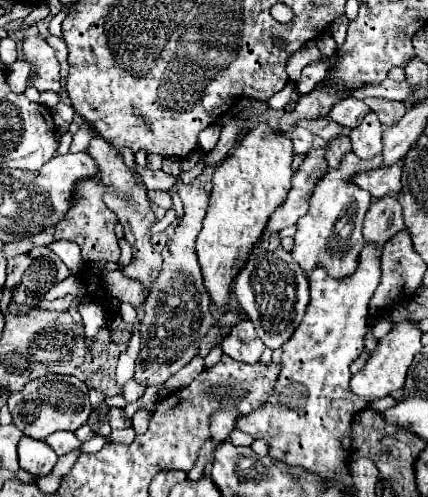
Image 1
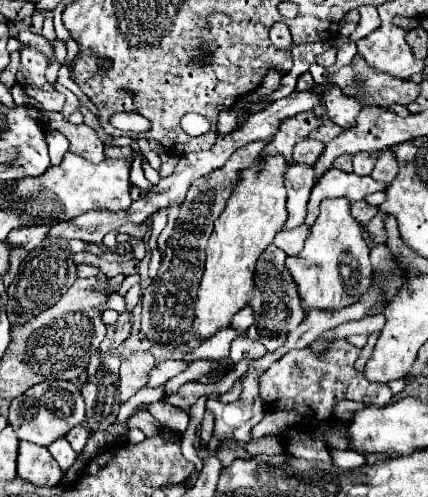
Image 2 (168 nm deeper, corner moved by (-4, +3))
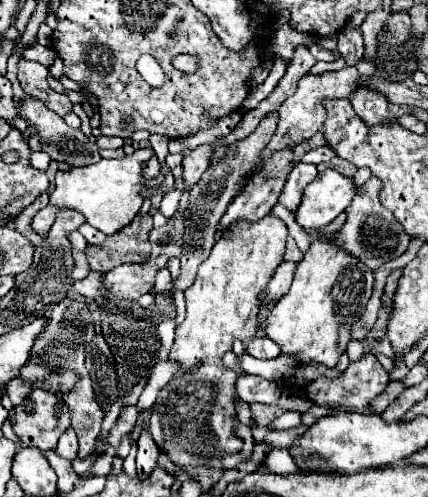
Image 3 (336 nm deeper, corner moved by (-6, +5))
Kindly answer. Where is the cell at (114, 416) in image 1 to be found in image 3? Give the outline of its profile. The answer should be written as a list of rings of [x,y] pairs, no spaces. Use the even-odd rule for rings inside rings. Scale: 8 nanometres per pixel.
[[[144,430],[138,438],[138,454],[136,454],[136,470],[138,470],[138,478],[144,480],[148,478],[158,462],[158,448],[150,436],[148,430]]]

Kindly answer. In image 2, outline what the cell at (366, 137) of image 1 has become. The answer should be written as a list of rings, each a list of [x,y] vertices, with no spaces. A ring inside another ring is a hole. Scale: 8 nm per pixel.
[[[374,150],[374,152],[358,152],[358,154],[354,154],[354,172],[360,174],[360,176],[370,174],[372,168],[374,168],[374,164],[376,164],[376,160],[378,160],[378,154],[380,154],[378,150]]]

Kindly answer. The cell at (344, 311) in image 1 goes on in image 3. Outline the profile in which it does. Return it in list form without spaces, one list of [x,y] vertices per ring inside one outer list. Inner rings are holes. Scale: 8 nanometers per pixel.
[[[364,354],[358,362],[350,362],[350,366],[346,368],[346,372],[340,378],[334,378],[334,380],[318,378],[316,382],[310,382],[306,386],[306,394],[318,406],[330,406],[334,410],[338,410],[338,408],[366,410],[368,404],[376,396],[380,396],[380,392],[386,386],[388,386],[388,372],[382,368],[382,364],[372,354]]]

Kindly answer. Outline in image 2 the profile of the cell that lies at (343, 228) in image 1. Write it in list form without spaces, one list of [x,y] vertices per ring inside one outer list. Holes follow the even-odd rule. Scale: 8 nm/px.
[[[344,198],[324,200],[320,204],[320,216],[312,224],[302,252],[288,256],[286,266],[298,284],[306,312],[310,308],[342,308],[360,300],[370,284],[372,266],[362,226],[352,216],[352,202]]]

